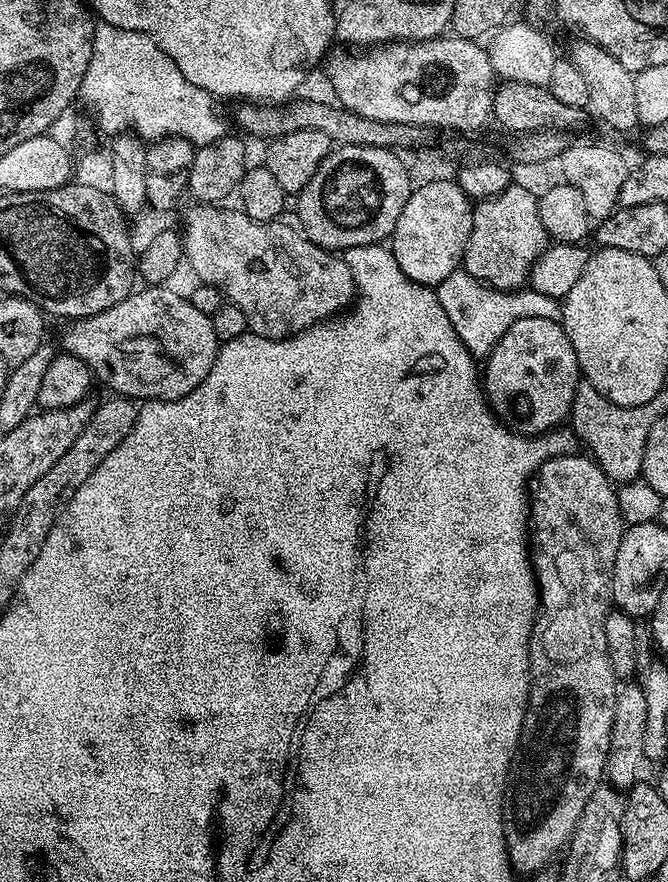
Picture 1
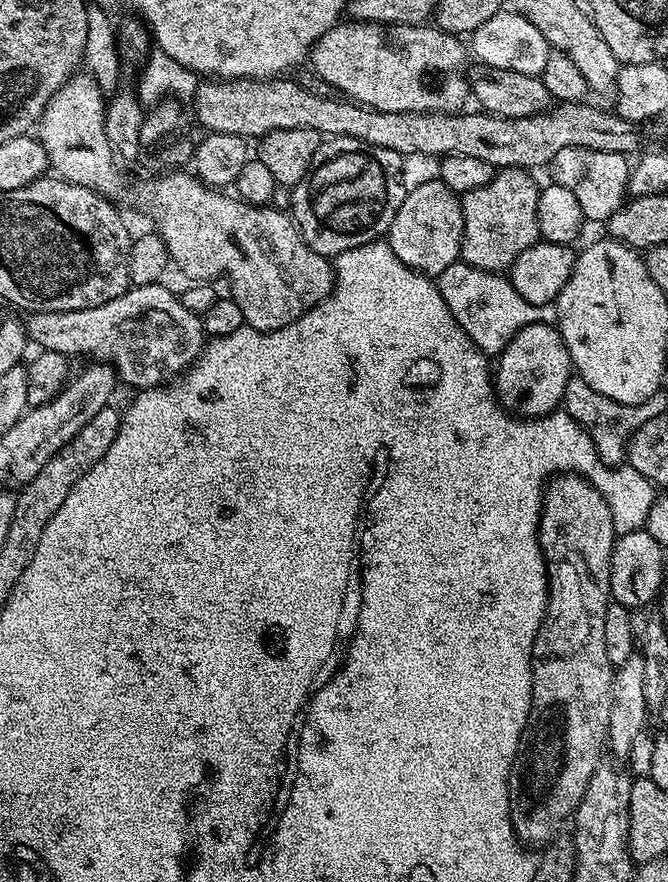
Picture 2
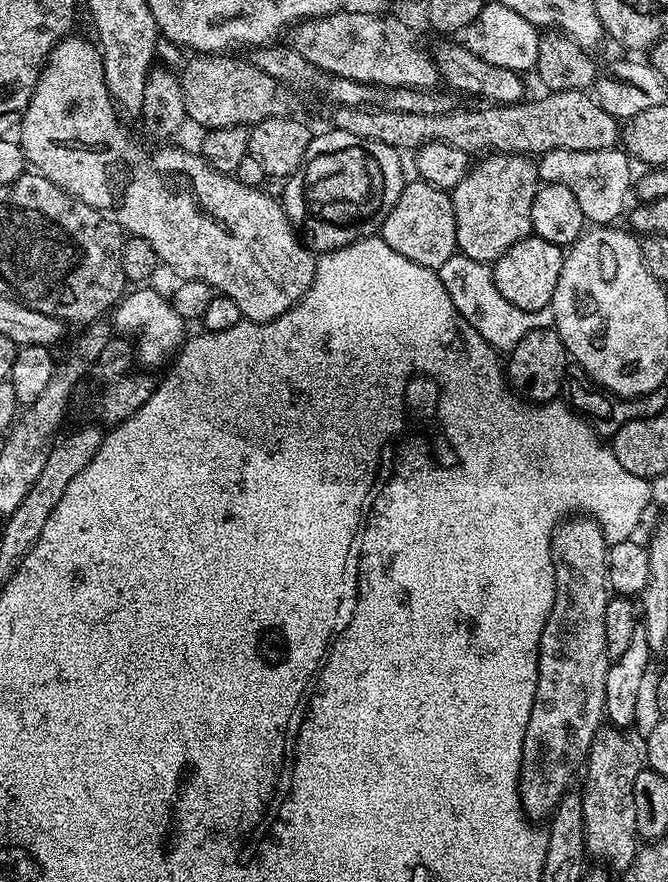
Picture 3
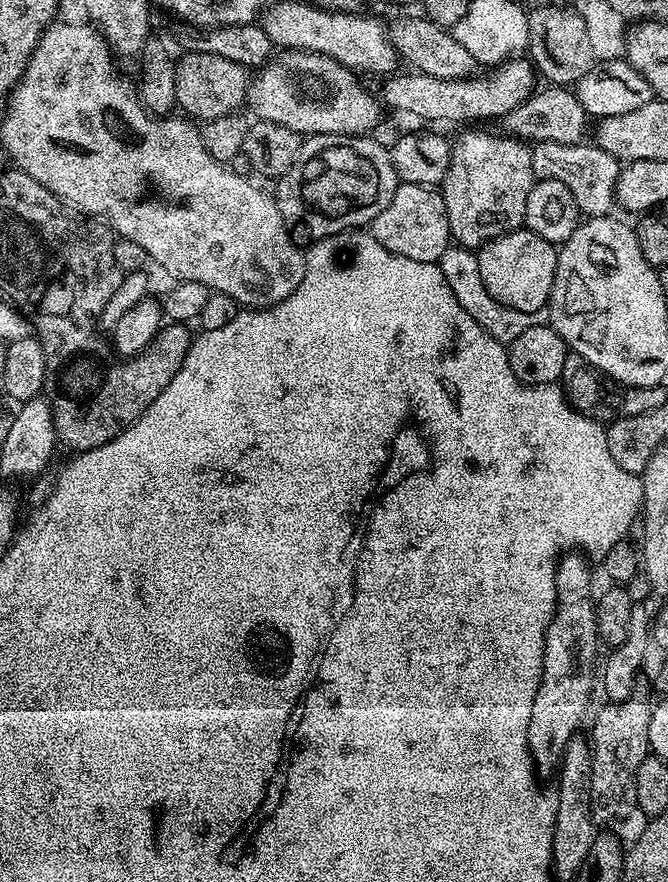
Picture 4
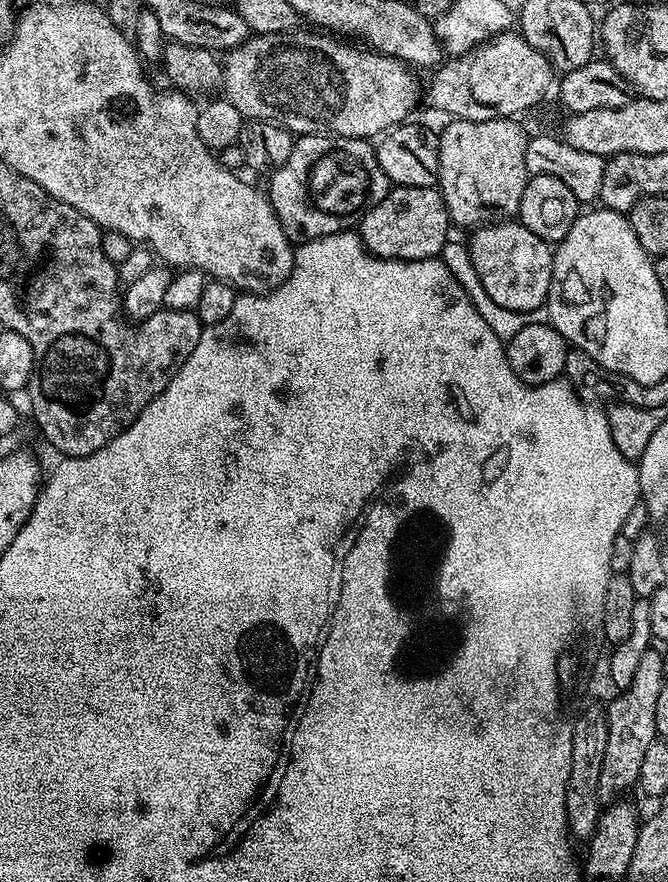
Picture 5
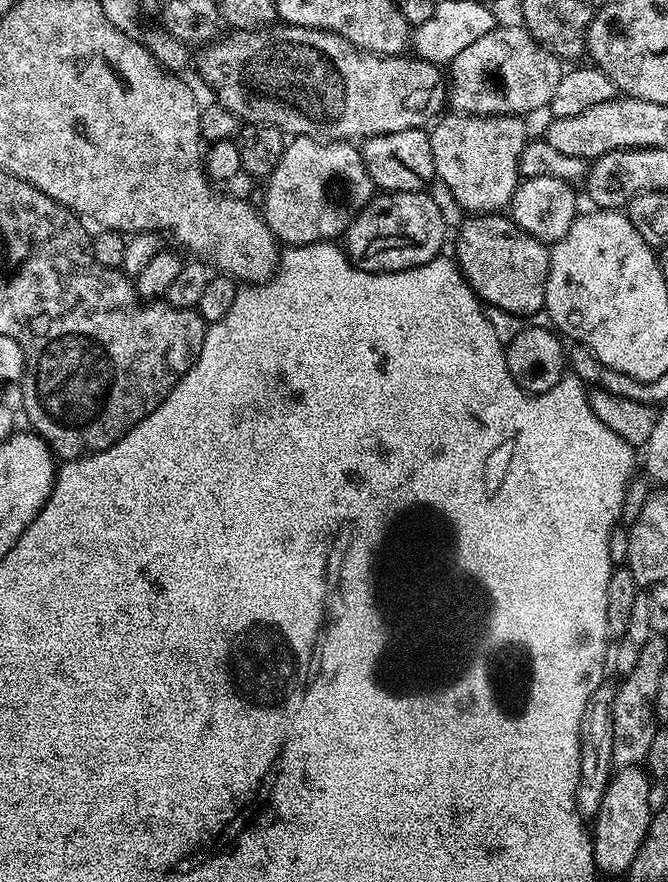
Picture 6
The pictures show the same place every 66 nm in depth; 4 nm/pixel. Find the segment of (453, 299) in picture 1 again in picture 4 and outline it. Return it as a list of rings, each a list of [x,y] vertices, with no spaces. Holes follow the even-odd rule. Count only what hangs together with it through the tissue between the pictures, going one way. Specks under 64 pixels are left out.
[[[452,244],[440,255],[438,263],[442,274],[446,277],[446,282],[449,283],[462,308],[490,334],[492,339],[498,341],[502,346],[510,346],[517,340],[519,334],[530,329],[531,326],[551,323],[551,316],[546,306],[538,311],[522,312],[498,303],[486,290],[485,283],[482,282],[481,268],[478,266],[477,258],[478,254],[473,249]]]

